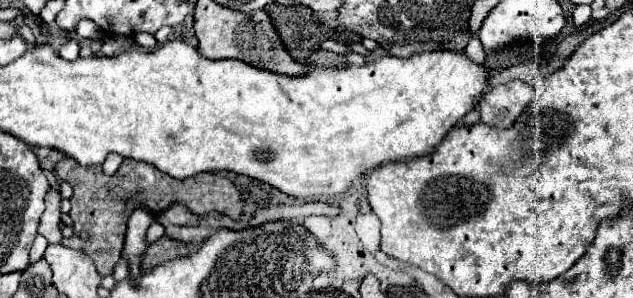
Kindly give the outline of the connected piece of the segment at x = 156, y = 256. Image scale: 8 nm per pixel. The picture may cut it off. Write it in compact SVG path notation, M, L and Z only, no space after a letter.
M161 236L157 242L153 242L149 248L147 248L147 254L145 258L141 260L141 270L143 272L149 272L153 266L165 262L165 260L171 260L171 258L179 258L179 256L187 256L189 254L189 248L187 244L181 244L173 238L167 238L167 236Z

